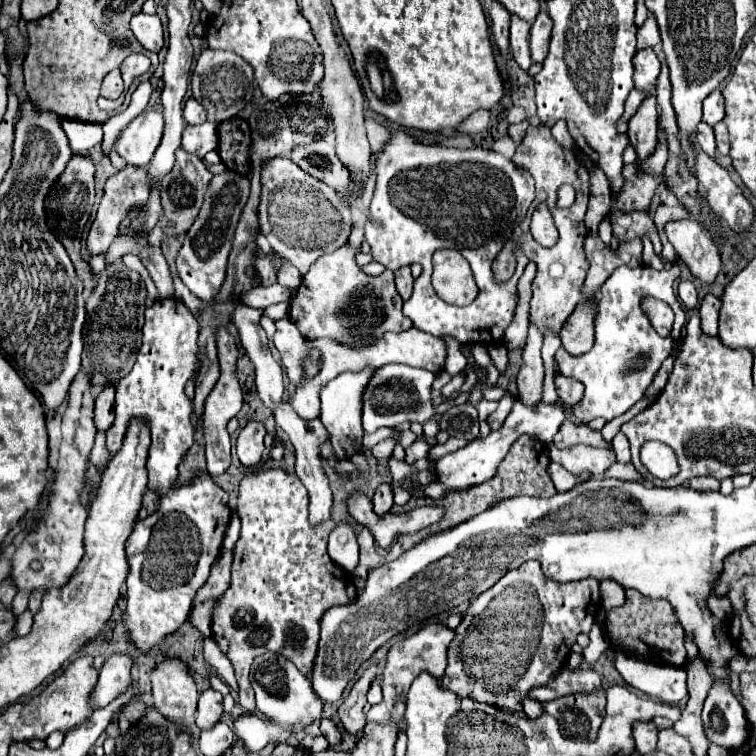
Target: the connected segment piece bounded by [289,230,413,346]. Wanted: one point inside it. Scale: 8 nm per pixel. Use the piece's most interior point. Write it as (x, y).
(336, 299)

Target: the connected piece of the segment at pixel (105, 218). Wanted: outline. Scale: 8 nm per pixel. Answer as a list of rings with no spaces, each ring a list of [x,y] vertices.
[[[127,166],[121,172],[117,172],[115,176],[111,176],[105,184],[105,194],[103,194],[103,200],[99,204],[97,218],[89,230],[89,236],[87,236],[89,252],[91,254],[105,252],[111,246],[113,238],[119,234],[119,226],[127,218],[127,212],[131,212],[133,208],[139,208],[147,200],[149,200],[149,184],[147,184],[147,172],[143,168]]]

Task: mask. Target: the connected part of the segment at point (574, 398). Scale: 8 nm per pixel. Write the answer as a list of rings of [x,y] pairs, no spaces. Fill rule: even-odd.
[[[557,374],[555,376],[555,386],[557,386],[557,396],[563,404],[575,406],[577,402],[581,402],[583,386],[581,386],[579,380],[569,380],[569,378],[563,378],[561,374]]]

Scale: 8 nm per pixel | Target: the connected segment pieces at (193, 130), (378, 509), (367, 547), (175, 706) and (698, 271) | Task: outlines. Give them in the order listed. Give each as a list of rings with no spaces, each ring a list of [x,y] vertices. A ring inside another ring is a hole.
[[[203,122],[197,126],[185,126],[183,130],[183,150],[203,158],[207,152],[217,148],[217,126],[211,122]]]
[[[383,482],[377,486],[377,490],[373,494],[373,510],[375,510],[375,514],[383,516],[385,512],[389,512],[391,506],[393,506],[393,488],[391,488],[391,484]]]
[[[361,530],[361,532],[357,534],[357,542],[359,542],[359,548],[361,548],[361,556],[359,556],[359,564],[357,564],[357,568],[353,570],[353,576],[361,576],[361,578],[365,578],[367,572],[369,572],[371,568],[377,566],[379,556],[377,556],[375,542],[373,542],[373,538],[371,538],[369,532],[363,532],[363,530]]]
[[[165,658],[153,668],[151,684],[157,710],[197,740],[199,728],[195,726],[195,710],[199,692],[187,664],[181,658]]]
[[[685,218],[667,222],[665,232],[691,274],[701,282],[711,284],[721,270],[721,256],[707,230],[697,220]]]

